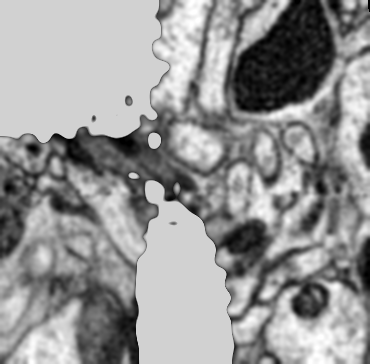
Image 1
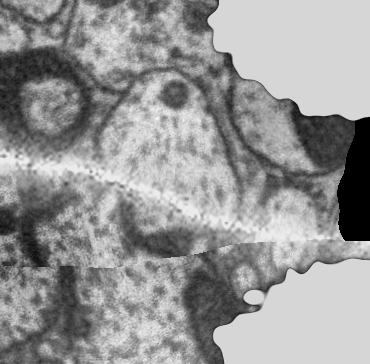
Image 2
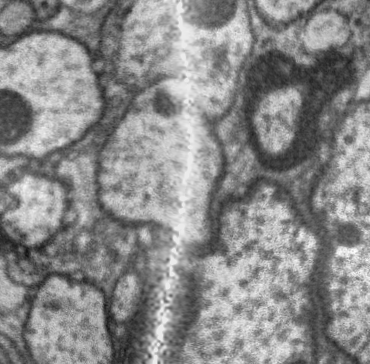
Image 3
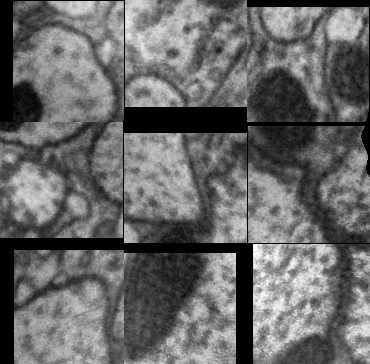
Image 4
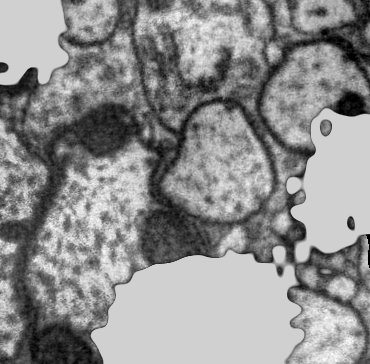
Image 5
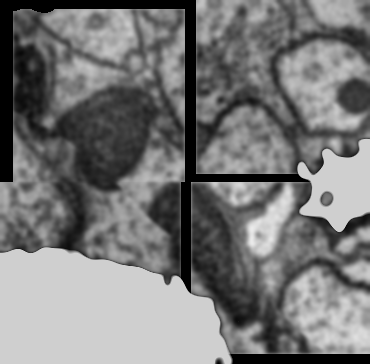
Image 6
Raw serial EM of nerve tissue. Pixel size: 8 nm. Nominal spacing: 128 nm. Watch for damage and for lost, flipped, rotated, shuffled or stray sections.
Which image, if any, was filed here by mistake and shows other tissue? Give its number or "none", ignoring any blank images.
1

